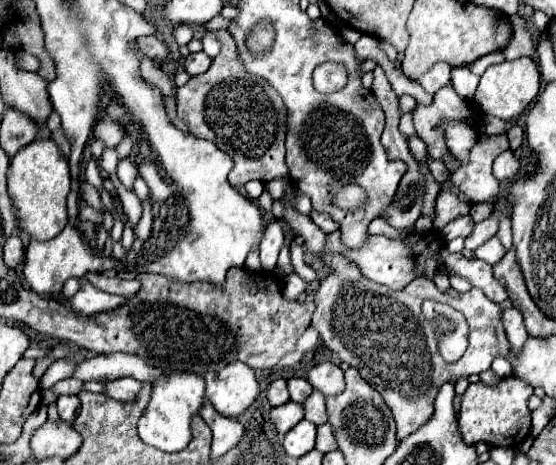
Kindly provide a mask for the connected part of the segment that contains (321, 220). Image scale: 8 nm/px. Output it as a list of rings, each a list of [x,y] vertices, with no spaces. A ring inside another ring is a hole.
[[[314,210],[314,212],[310,214],[310,218],[312,218],[312,222],[314,222],[316,226],[320,226],[326,234],[338,230],[338,226],[334,224],[334,220],[332,220],[328,214],[322,214],[322,212],[316,212],[316,210]]]

